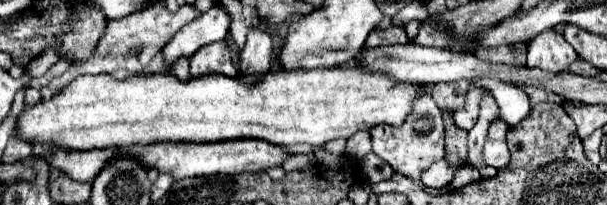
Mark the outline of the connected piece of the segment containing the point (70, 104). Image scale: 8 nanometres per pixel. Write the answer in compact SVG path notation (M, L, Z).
M336 67L336 69L298 69L298 71L270 71L262 77L258 83L246 83L242 77L226 77L226 75L204 75L198 79L190 79L188 83L178 81L174 75L136 75L124 81L114 79L112 75L82 75L74 79L62 93L54 95L54 99L40 101L34 107L24 107L18 121L16 131L24 137L34 141L44 141L56 147L78 147L78 149L90 149L90 147L134 147L134 145L146 145L146 143L158 143L158 141L222 141L222 139L264 139L272 145L296 145L296 143L310 143L310 145L322 145L326 141L332 141L336 137L352 137L358 131L368 131L374 125L392 125L400 127L404 119L412 113L412 105L418 99L418 95L424 95L424 85L418 83L402 83L394 77L382 75L380 71L368 71L368 69L354 69L354 67Z

